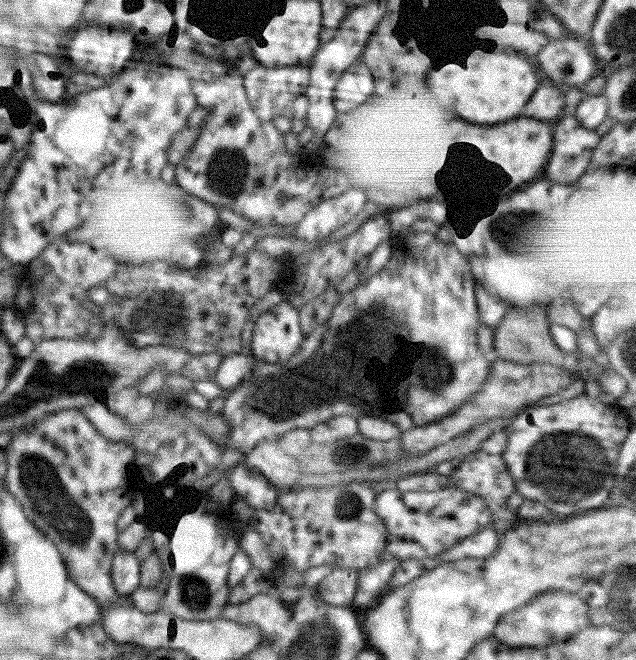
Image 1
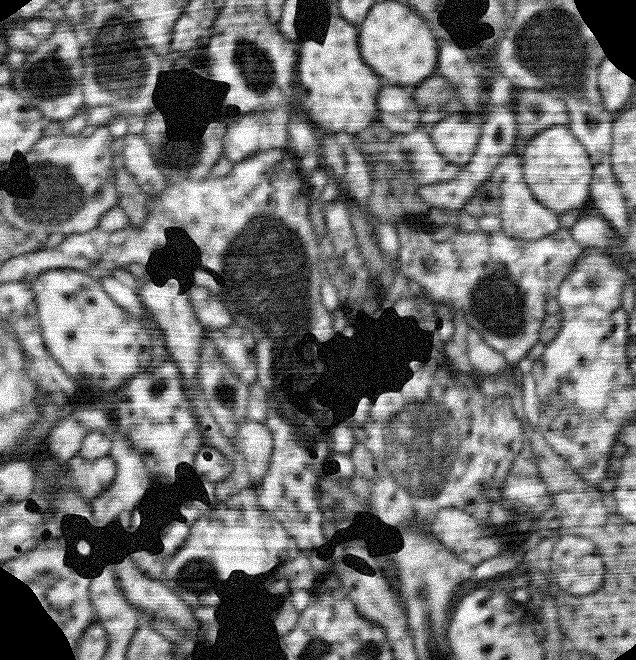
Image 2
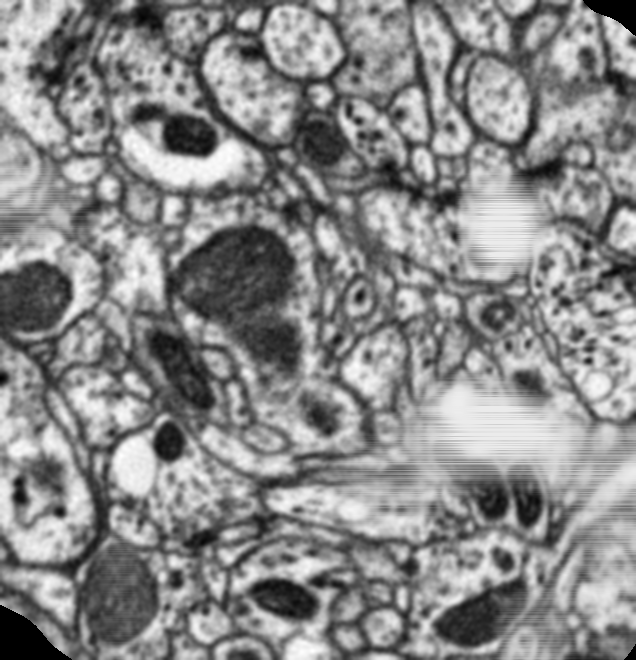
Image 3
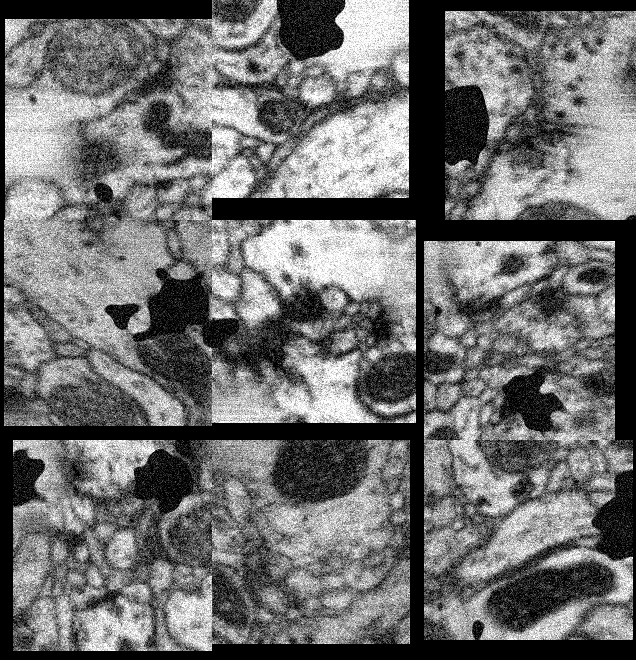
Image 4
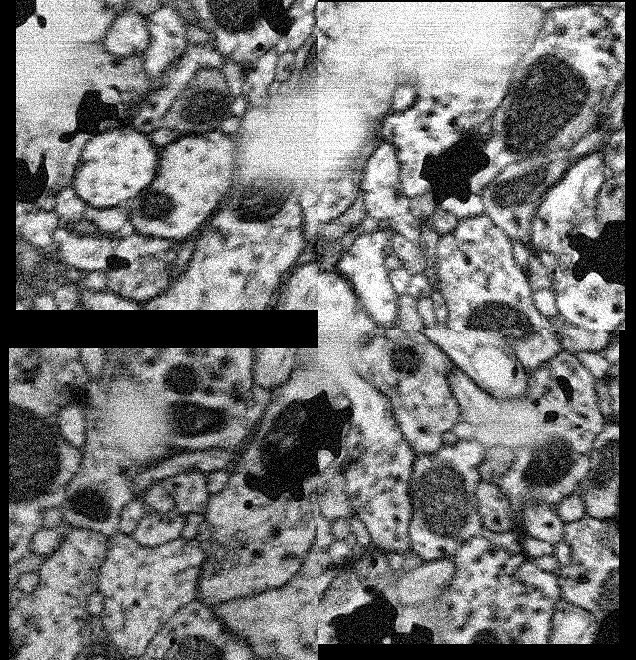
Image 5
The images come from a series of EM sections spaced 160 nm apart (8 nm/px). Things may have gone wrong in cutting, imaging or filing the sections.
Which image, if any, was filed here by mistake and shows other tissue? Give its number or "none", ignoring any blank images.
4

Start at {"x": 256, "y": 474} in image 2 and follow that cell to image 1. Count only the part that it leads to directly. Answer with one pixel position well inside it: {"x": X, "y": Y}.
{"x": 283, "y": 471}

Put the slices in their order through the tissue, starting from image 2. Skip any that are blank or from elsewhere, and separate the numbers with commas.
2, 1, 3, 5

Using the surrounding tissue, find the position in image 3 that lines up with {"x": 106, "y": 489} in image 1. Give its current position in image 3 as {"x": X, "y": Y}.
{"x": 434, "y": 584}

